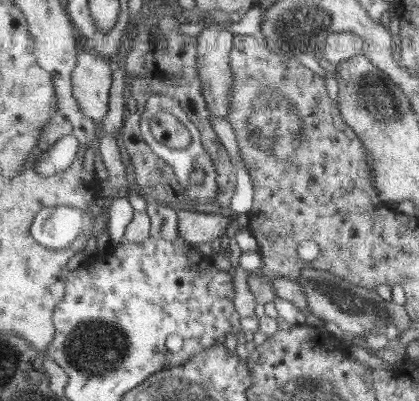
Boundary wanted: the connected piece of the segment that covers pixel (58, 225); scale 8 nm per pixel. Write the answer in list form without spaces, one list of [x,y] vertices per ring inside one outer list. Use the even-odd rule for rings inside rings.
[[[46,206],[42,208],[35,217],[31,232],[34,238],[41,242],[42,246],[47,248],[64,249],[72,245],[72,242],[78,236],[86,236],[86,239],[92,235],[95,239],[97,235],[104,229],[104,224],[109,225],[109,219],[104,217],[106,209],[97,210],[97,217],[90,215],[91,209],[80,209],[70,206]]]

